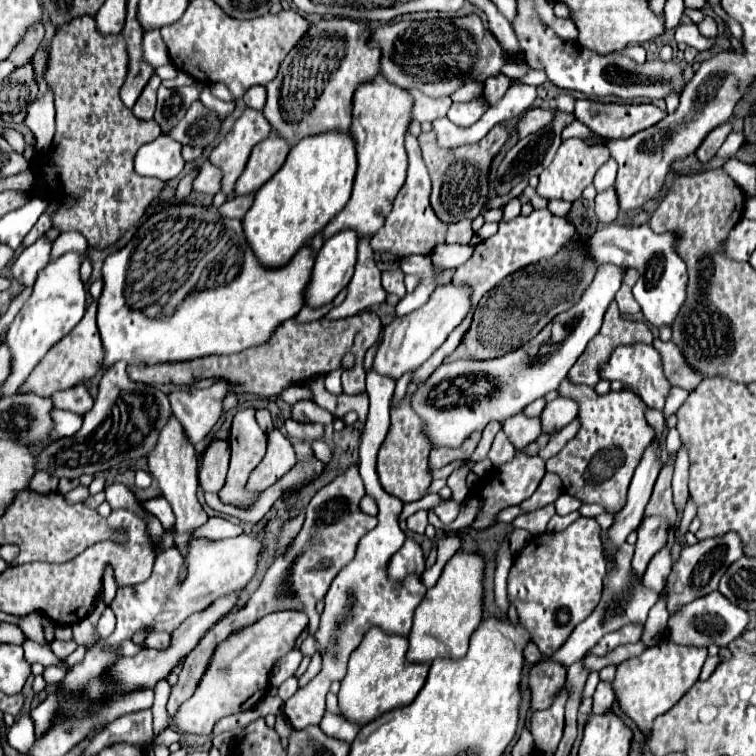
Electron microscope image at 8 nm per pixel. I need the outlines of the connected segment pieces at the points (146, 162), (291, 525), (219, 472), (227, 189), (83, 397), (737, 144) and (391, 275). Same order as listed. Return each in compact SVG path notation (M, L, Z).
M159 136L139 148L134 158L134 168L141 176L159 178L165 182L177 178L185 170L181 144L177 144L171 136Z
M303 514L301 516L297 516L297 518L293 518L293 520L289 520L285 526L283 526L283 532L281 532L281 540L279 540L279 550L277 550L277 556L281 554L281 550L285 548L285 544L289 544L289 540L293 540L295 536L297 536L297 532L301 530L301 526L303 526Z
M217 440L205 450L199 466L199 486L203 492L219 492L223 488L229 461L230 448L225 440Z
M247 108L243 116L235 122L233 130L225 136L225 140L213 148L209 154L209 160L223 170L223 192L233 194L235 182L245 170L245 164L249 160L251 148L265 140L265 136L271 132L269 122L265 120L263 112Z
M77 384L69 390L61 390L61 392L55 392L51 396L53 400L53 406L55 408L61 408L61 410L71 410L79 416L83 416L85 412L89 412L89 408L93 406L93 396L89 394L89 390L83 386L83 384Z
M731 132L729 136L727 136L727 140L723 142L723 146L719 148L719 152L717 152L717 156L719 158L727 158L727 156L733 156L739 148L741 148L741 144L745 142L745 136L743 136L743 132Z
M397 268L397 270L385 270L383 272L383 280L381 280L385 292L389 294L395 294L399 298L403 298L407 294L405 290L405 284L403 284L403 272Z

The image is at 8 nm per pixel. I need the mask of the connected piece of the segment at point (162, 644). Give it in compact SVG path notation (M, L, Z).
M157 632L149 635L145 640L145 646L157 650L163 650L169 646L170 635L165 632Z

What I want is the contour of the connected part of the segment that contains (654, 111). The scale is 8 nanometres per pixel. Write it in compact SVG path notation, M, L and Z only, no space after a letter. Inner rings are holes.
M577 100L575 120L583 122L591 132L607 138L629 138L645 128L651 128L665 118L653 104L601 104Z

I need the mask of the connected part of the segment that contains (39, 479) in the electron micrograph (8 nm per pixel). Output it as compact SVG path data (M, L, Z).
M43 470L33 476L29 488L41 494L48 494L57 491L58 483L56 476Z

